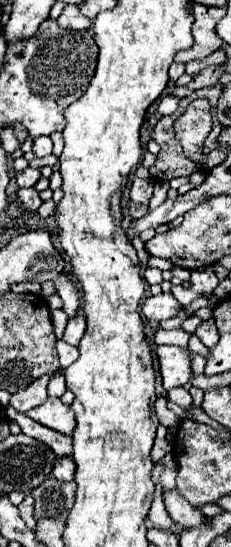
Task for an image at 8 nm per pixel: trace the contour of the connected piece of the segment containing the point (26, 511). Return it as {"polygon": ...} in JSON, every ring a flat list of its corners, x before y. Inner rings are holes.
{"polygon":[[27,495,27,497,21,501,21,505,19,505,19,515,21,515,21,519,27,523,29,529,35,529,35,519,33,519,33,497,31,497,31,495]]}

